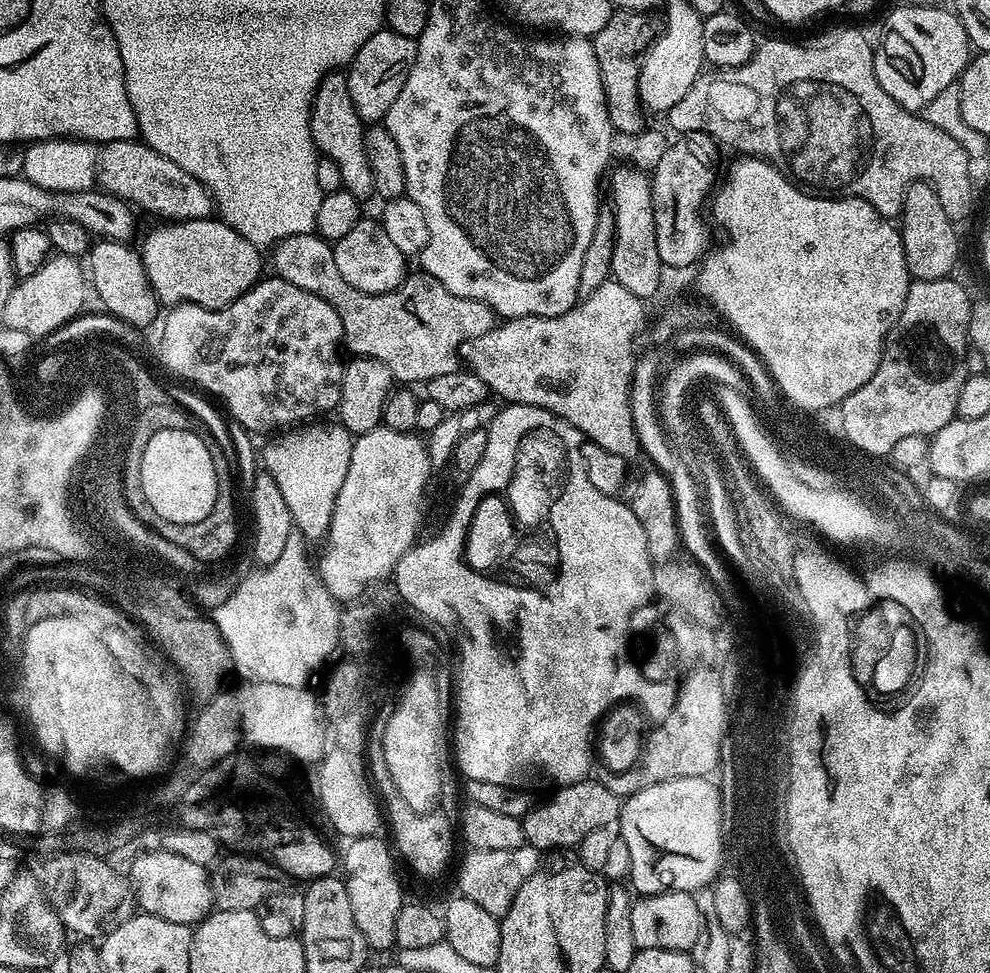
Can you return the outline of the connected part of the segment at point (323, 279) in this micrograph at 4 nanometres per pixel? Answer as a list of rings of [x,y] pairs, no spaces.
[[[307,232],[306,234],[300,234],[298,236],[291,236],[285,240],[280,240],[276,244],[276,247],[271,249],[270,256],[272,256],[272,268],[279,279],[290,282],[294,286],[302,286],[302,290],[310,290],[310,294],[318,294],[318,298],[322,298],[326,302],[330,302],[330,306],[334,306],[334,310],[338,310],[338,318],[342,318],[342,330],[344,331],[344,343],[343,347],[352,351],[353,357],[365,356],[371,360],[377,360],[382,362],[382,366],[386,366],[386,370],[390,370],[393,381],[403,382],[408,386],[416,386],[416,383],[427,382],[435,378],[438,374],[446,374],[447,372],[457,371],[458,364],[456,364],[455,356],[456,351],[463,349],[465,345],[471,342],[474,338],[478,338],[482,334],[486,334],[491,328],[494,327],[494,313],[492,309],[487,308],[482,302],[477,300],[471,300],[470,298],[462,298],[458,294],[452,294],[450,290],[438,282],[438,278],[434,278],[430,273],[423,270],[416,270],[416,273],[405,275],[404,281],[401,282],[394,290],[390,290],[386,294],[366,294],[362,290],[358,290],[354,286],[350,286],[350,282],[346,282],[346,278],[342,278],[342,274],[338,270],[338,266],[334,262],[334,250],[332,244],[325,240],[323,236],[319,234],[313,234]]]

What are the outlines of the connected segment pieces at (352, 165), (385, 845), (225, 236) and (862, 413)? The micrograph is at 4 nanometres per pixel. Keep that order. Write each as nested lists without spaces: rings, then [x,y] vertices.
[[[343,71],[329,72],[322,78],[312,103],[310,118],[312,141],[316,143],[321,157],[333,160],[342,174],[343,191],[354,194],[357,200],[364,202],[375,193],[374,174],[370,170],[370,162],[366,158],[364,133],[366,125],[358,118],[358,110],[354,110],[354,102],[350,98],[348,77]]]
[[[373,834],[349,839],[345,843],[348,845],[344,848],[344,856],[342,852],[342,879],[350,898],[350,910],[354,910],[354,922],[358,930],[362,930],[369,949],[372,950],[396,944],[398,914],[400,907],[406,903],[406,896],[400,889],[400,880],[396,877],[397,861],[394,859],[393,849],[387,839],[384,841],[380,838]]]
[[[219,218],[206,220],[178,220],[160,222],[144,236],[144,245],[139,245],[140,261],[144,263],[146,278],[154,290],[157,301],[164,306],[177,304],[197,304],[203,308],[225,308],[230,306],[242,294],[246,294],[261,279],[261,249],[255,248],[242,234],[225,224]]]
[[[945,278],[942,280],[912,280],[908,285],[908,293],[906,294],[906,302],[902,306],[902,314],[898,314],[896,324],[888,331],[887,338],[884,339],[884,353],[880,359],[878,370],[874,370],[874,374],[870,378],[870,382],[866,382],[866,386],[858,386],[858,390],[854,390],[854,394],[850,394],[838,405],[838,420],[841,424],[847,425],[848,435],[859,444],[859,449],[864,451],[868,456],[875,458],[884,458],[892,453],[894,445],[902,442],[902,438],[914,438],[915,436],[927,436],[929,438],[935,436],[938,430],[942,430],[942,426],[946,426],[951,420],[957,419],[956,407],[958,406],[958,394],[962,391],[964,379],[968,377],[968,367],[966,366],[966,354],[970,347],[968,339],[968,327],[970,326],[970,310],[974,303],[973,297],[968,297],[968,292],[962,285],[956,281],[956,278]]]

